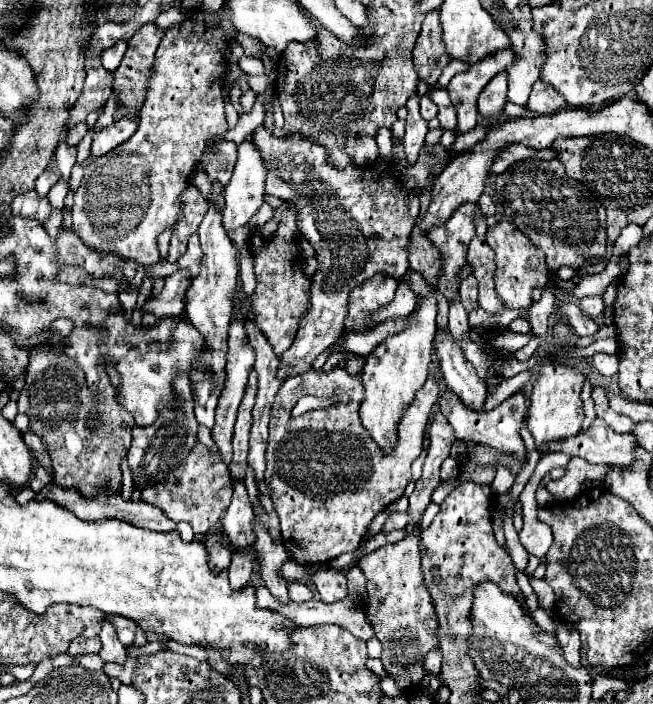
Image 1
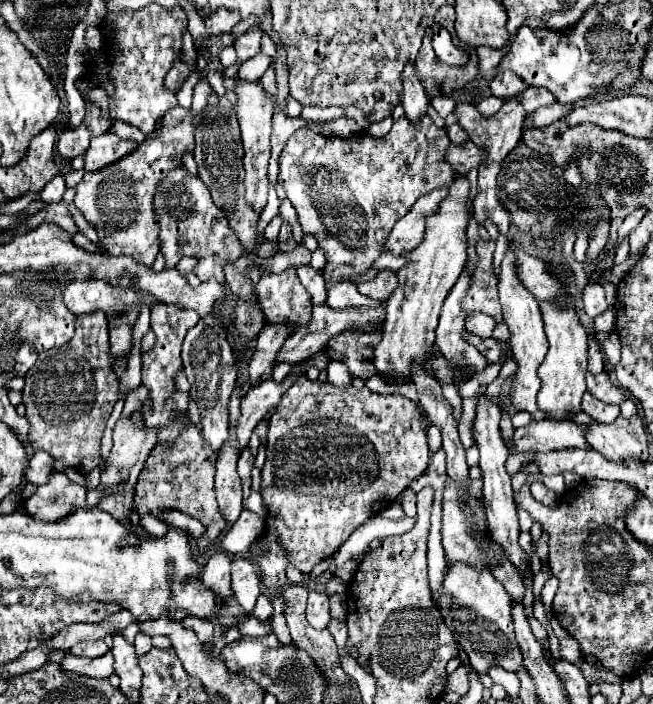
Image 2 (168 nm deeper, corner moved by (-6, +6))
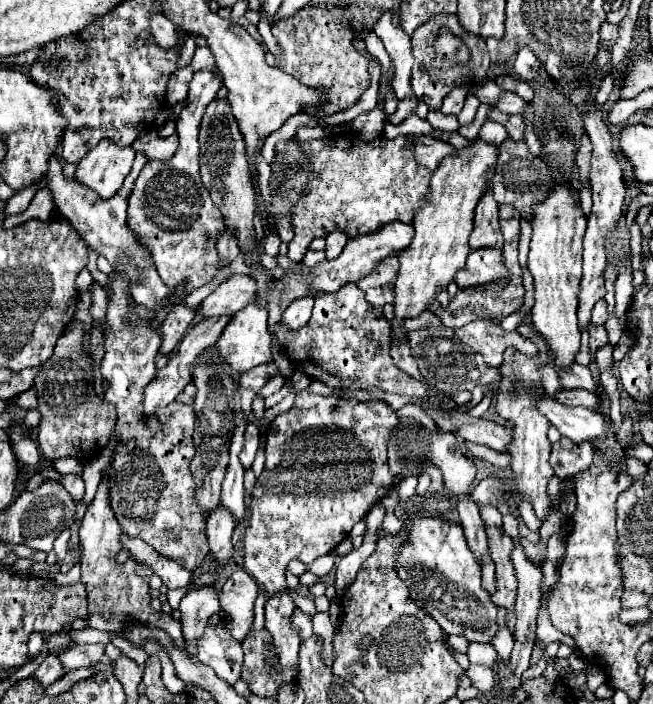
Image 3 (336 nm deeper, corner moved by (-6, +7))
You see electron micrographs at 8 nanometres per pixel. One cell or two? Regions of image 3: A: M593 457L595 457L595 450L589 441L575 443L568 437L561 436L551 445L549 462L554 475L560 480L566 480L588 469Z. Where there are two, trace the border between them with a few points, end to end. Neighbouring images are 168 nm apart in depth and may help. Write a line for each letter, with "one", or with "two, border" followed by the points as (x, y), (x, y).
A: one

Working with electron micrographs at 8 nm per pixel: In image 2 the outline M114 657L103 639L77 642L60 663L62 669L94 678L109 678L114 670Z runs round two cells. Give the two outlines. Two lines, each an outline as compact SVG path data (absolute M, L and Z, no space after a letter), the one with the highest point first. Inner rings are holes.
M98 639L93 641L77 642L75 646L70 648L69 652L76 656L98 658L102 657L103 654L109 653L109 649L103 639Z
M68 651L60 666L68 672L75 672L94 678L109 678L111 674L115 673L114 662L112 653L103 654L102 657L98 658L87 658L76 656Z

